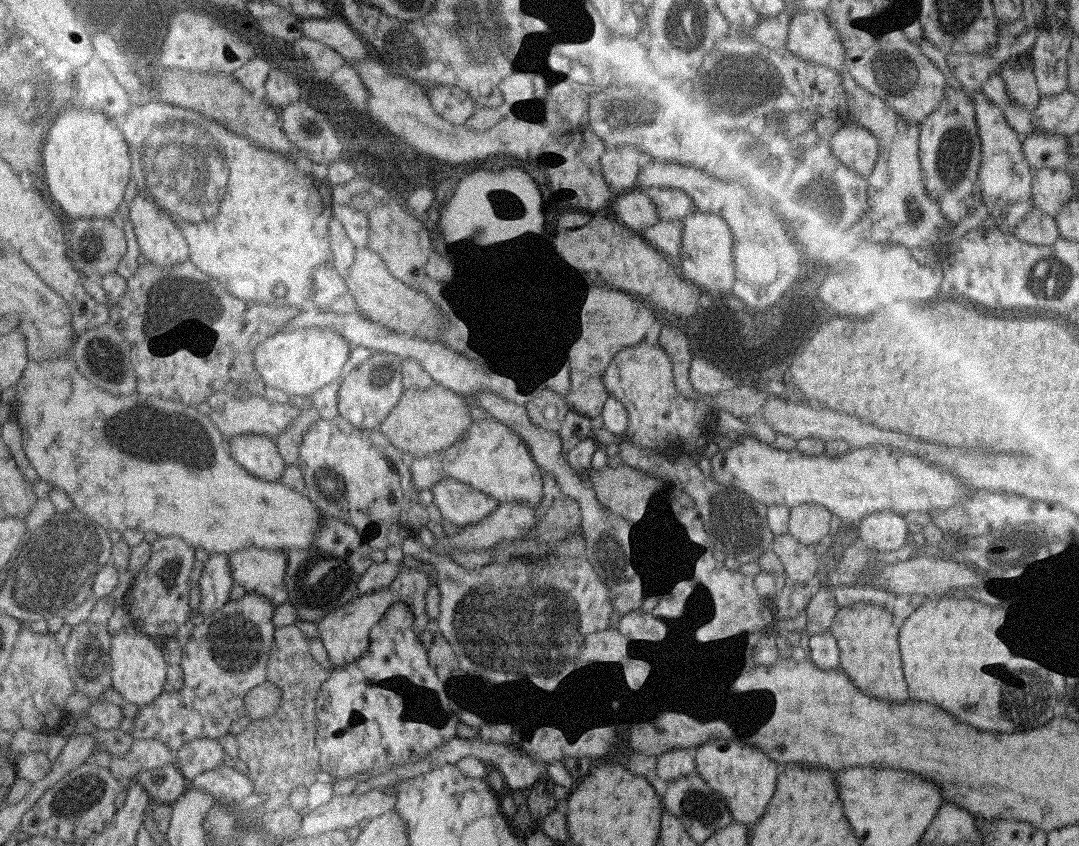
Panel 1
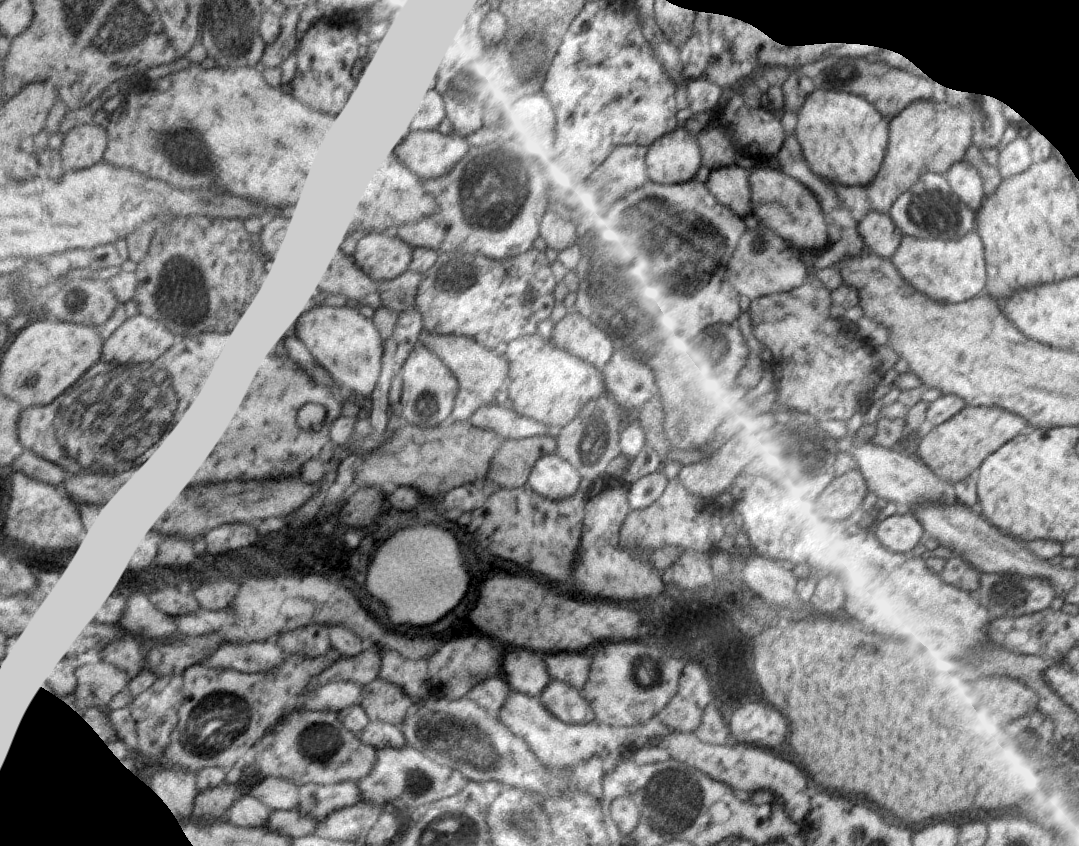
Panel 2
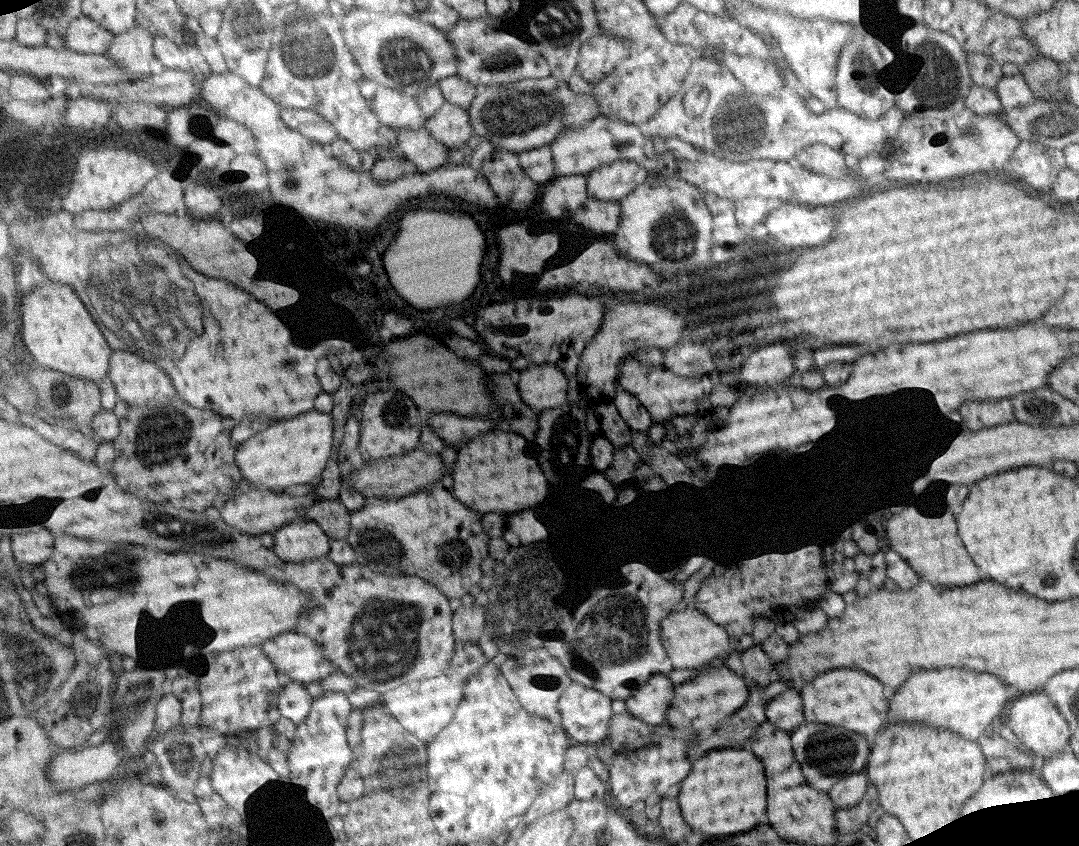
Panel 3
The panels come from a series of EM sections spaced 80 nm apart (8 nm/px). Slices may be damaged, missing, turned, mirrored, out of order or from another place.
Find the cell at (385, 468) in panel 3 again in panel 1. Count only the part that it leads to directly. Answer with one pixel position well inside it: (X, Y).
(426, 422)

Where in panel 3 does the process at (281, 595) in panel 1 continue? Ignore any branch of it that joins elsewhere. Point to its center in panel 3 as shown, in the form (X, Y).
(296, 656)

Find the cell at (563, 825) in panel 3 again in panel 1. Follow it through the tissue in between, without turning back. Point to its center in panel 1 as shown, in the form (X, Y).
(383, 842)

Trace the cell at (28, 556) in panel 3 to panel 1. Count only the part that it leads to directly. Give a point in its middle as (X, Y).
(6, 356)

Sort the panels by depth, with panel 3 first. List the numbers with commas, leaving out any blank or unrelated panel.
3, 2, 1

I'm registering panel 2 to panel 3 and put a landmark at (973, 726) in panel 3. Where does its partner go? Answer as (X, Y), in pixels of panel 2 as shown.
(1074, 289)

